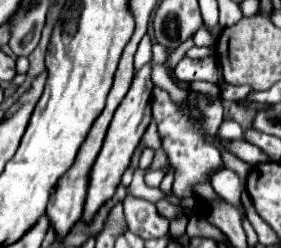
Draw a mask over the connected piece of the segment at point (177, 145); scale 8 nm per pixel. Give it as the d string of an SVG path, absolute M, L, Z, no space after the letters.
M155 88L155 100L153 100L153 120L159 126L159 134L161 134L161 142L163 142L163 150L169 156L169 164L175 168L175 182L173 182L173 196L177 196L179 200L183 198L195 198L195 186L203 184L203 182L211 182L211 176L215 174L217 168L223 166L221 154L215 146L205 144L203 134L211 134L217 136L219 124L223 122L223 106L221 102L207 102L201 100L199 108L205 114L205 120L199 124L191 124L191 112L179 112L177 106L171 102L169 94L161 88Z

